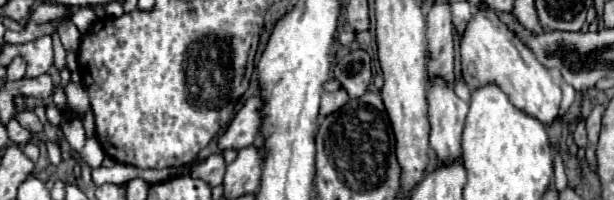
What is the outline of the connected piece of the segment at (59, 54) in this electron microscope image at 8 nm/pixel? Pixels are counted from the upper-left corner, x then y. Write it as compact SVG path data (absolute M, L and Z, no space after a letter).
M56 32L52 34L52 46L54 46L54 64L58 70L62 70L66 66L66 50L64 50L60 36Z

